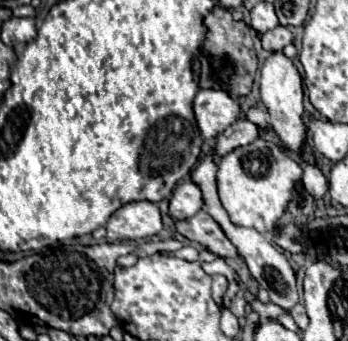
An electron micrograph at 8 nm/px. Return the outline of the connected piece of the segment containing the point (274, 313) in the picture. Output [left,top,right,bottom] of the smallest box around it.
[250,299,287,320]

